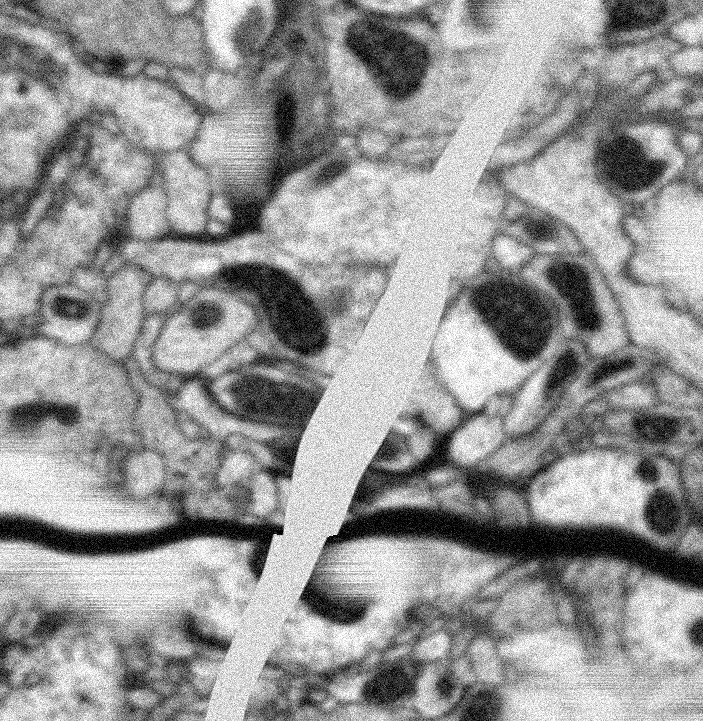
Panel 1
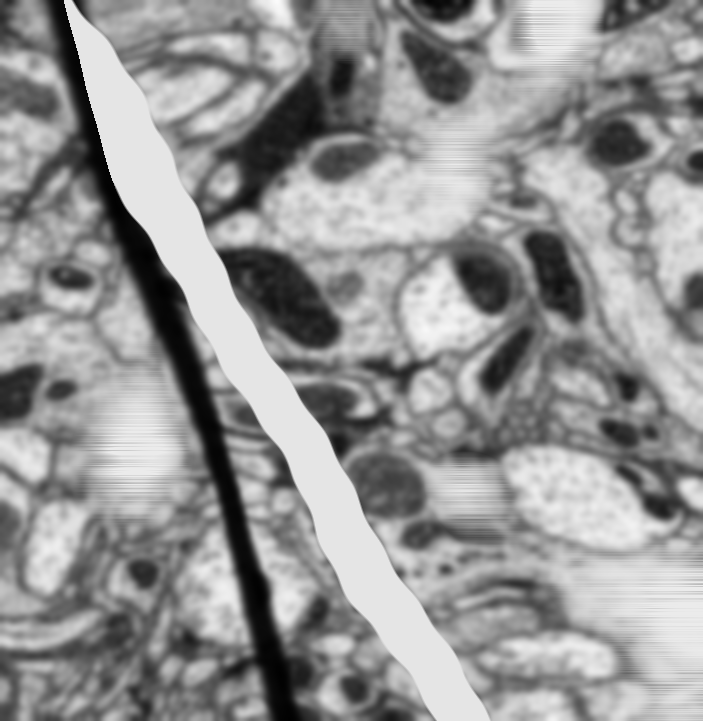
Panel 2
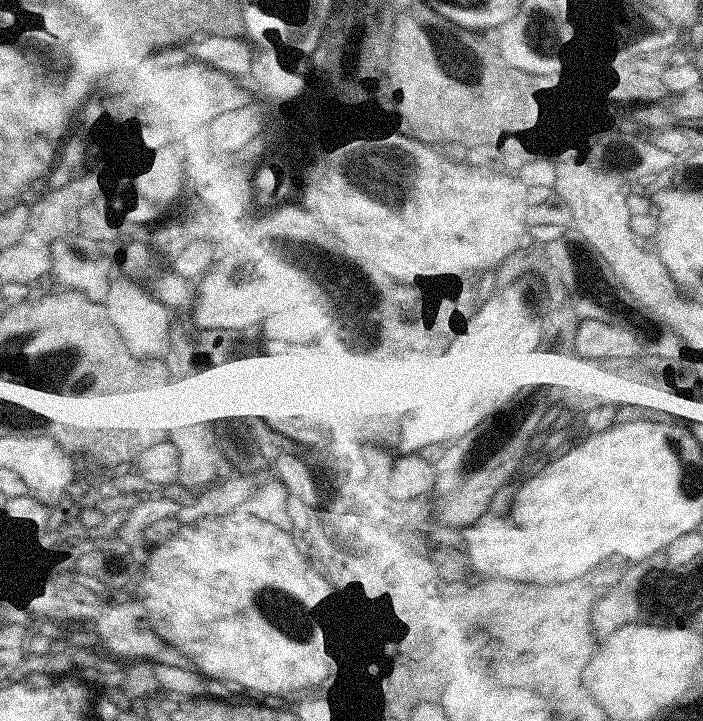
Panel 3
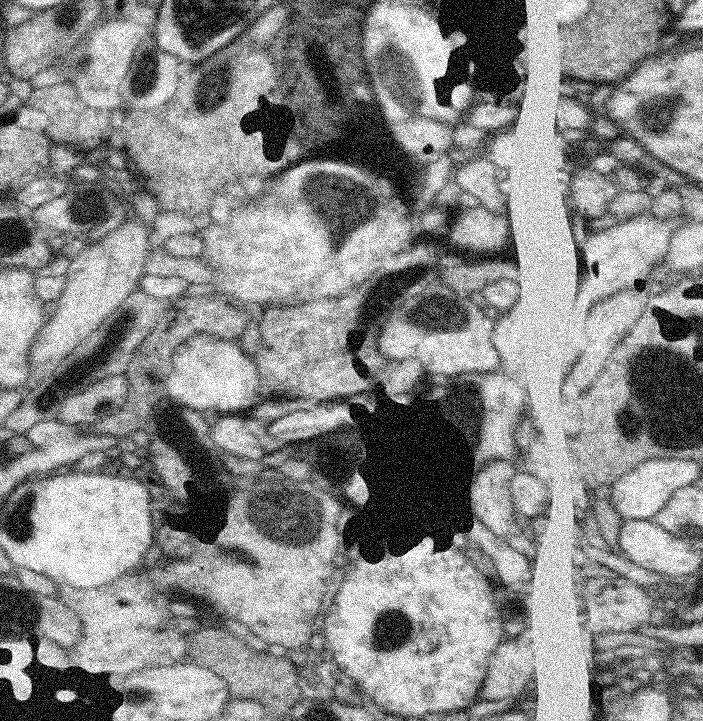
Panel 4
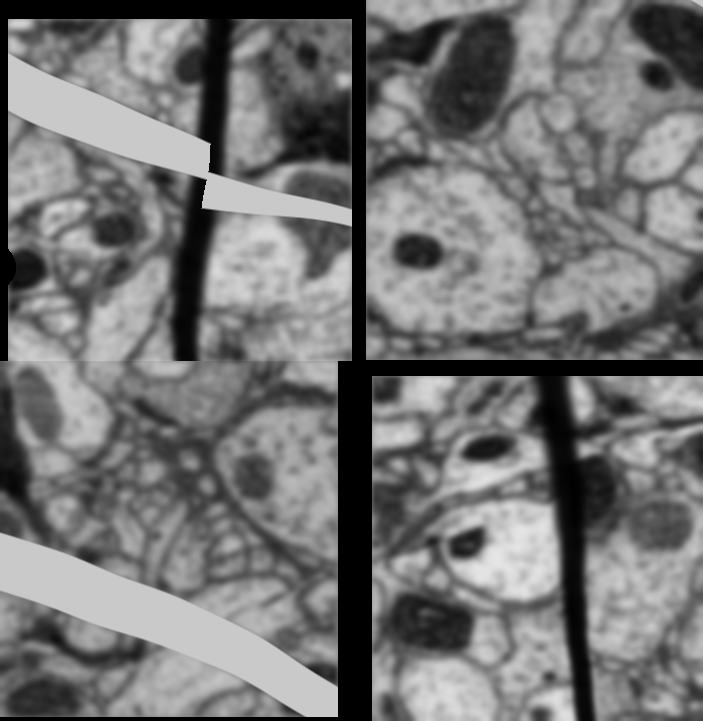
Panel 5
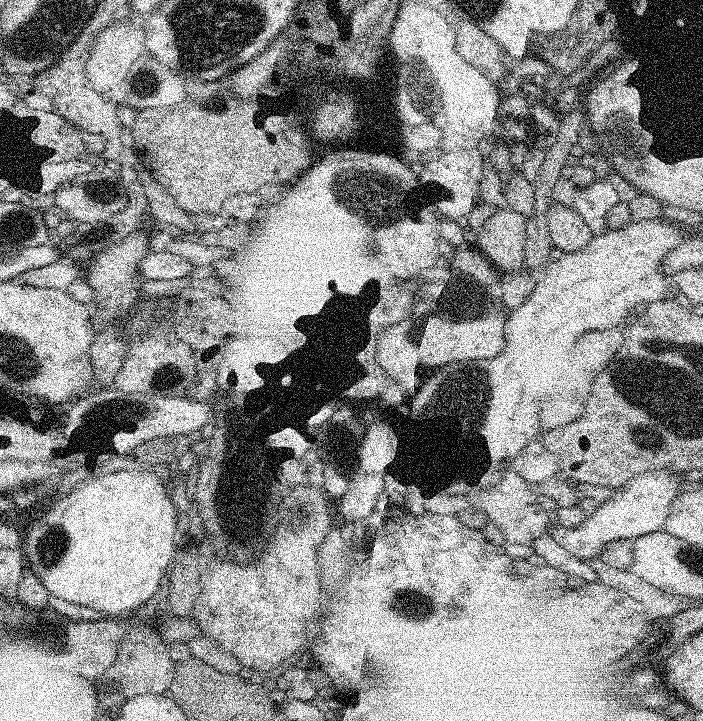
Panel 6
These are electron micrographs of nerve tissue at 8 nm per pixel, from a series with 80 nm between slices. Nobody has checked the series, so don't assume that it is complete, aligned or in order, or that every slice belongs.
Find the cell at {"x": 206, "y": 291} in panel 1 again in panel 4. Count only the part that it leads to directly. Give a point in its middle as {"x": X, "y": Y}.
{"x": 447, "y": 333}

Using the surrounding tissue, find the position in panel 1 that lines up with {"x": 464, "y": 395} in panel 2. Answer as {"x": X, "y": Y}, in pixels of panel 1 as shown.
{"x": 509, "y": 446}

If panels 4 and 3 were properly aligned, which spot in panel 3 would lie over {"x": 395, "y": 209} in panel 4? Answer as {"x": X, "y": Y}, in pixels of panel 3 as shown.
{"x": 320, "y": 180}

